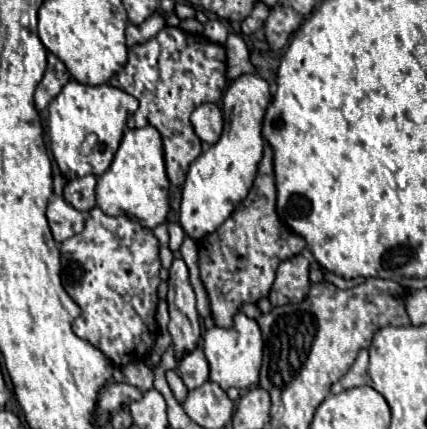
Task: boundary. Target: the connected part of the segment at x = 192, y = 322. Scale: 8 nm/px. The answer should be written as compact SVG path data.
M175 260L169 270L169 324L175 360L179 362L201 340L201 322L195 310L195 294L189 284L189 272L183 260Z

